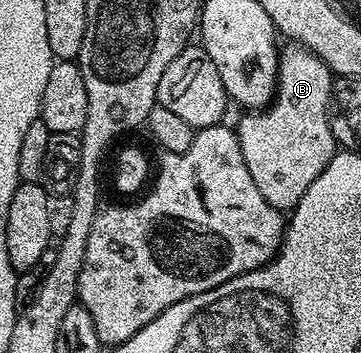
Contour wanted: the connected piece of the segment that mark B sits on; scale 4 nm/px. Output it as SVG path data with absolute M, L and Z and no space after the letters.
M286 43L277 57L277 90L271 103L264 110L249 110L244 113L235 131L239 138L239 150L243 150L243 162L251 174L255 186L259 186L259 194L271 202L271 206L282 210L291 210L307 194L307 186L323 174L325 167L338 151L339 145L333 139L333 131L329 125L331 101L333 99L333 81L335 77L311 50L302 44Z

